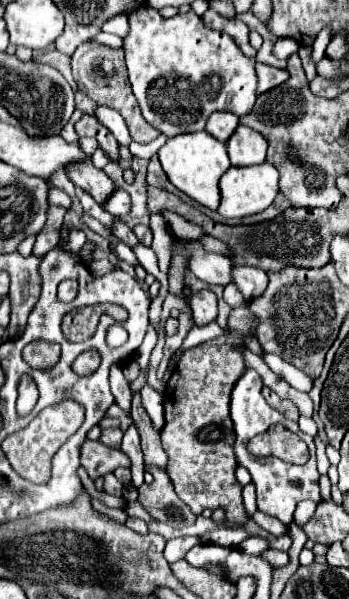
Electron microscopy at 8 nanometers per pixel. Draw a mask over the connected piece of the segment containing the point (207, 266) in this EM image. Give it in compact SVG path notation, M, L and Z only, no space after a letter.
M175 238L171 242L171 252L181 252L187 258L187 268L207 284L221 284L227 286L231 282L231 260L207 252L201 240L185 240Z

